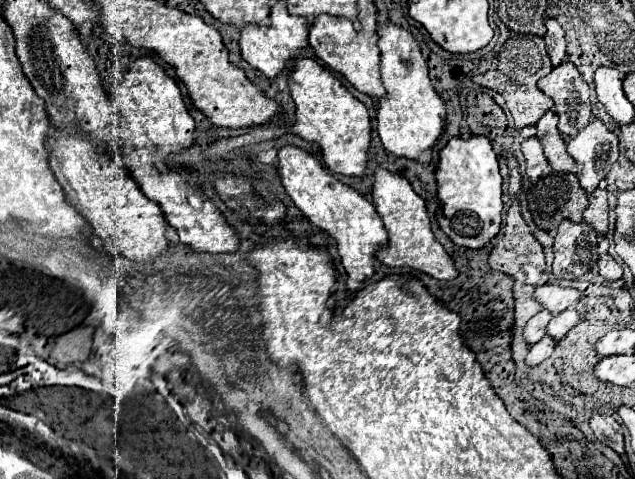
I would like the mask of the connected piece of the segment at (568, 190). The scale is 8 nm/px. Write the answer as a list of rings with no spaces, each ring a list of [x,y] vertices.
[[[551,171],[531,187],[529,195],[529,211],[537,227],[547,231],[555,231],[561,219],[581,221],[587,203],[587,193],[575,173]]]

